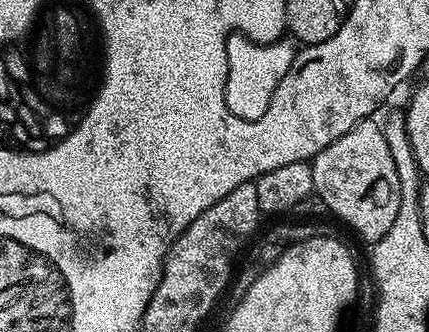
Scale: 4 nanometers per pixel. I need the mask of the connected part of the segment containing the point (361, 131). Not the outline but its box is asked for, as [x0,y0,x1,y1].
[310,119,404,243]

